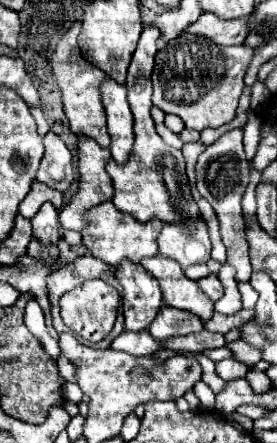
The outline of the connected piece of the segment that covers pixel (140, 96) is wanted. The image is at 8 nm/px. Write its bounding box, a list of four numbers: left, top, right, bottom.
[106,26,200,224]

